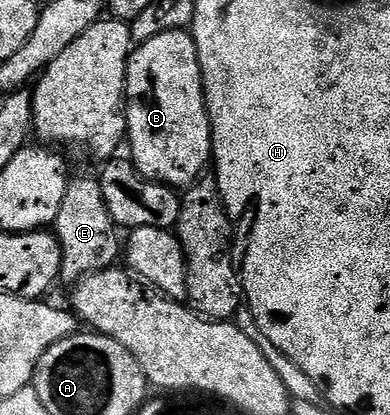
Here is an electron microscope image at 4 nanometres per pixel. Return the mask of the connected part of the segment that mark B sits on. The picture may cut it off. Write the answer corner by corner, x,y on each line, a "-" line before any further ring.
187,31
167,32
166,34
158,34
158,38
150,38
150,42
145,44
137,44
132,49
132,55
128,57
128,77
126,78
126,86
124,91
127,96
126,111
128,114
128,134
126,137
127,147
132,147
130,159
136,168
141,172
147,180
156,180
159,184
168,184
174,189
184,190
188,185
195,184
197,180
205,175
204,167
209,167
212,160
212,123
208,117
206,110
206,98
204,97
204,79
202,78
202,70
198,62
198,50
196,49
196,41
192,39

